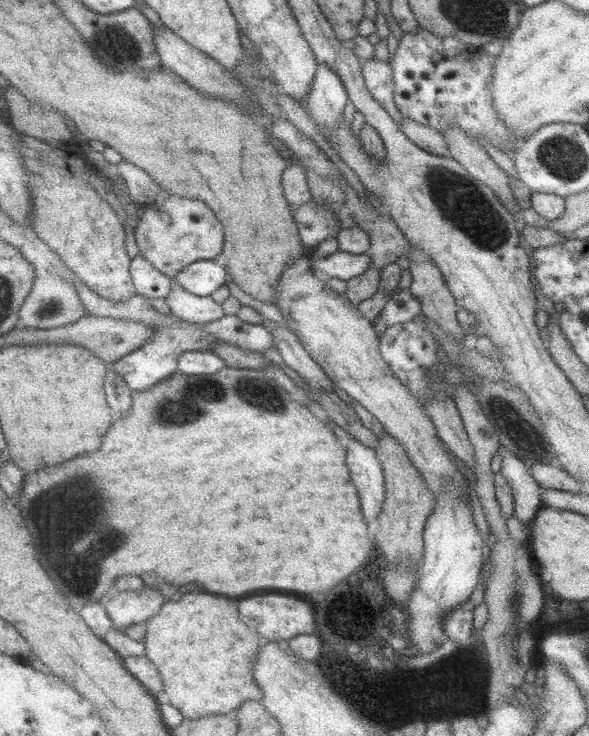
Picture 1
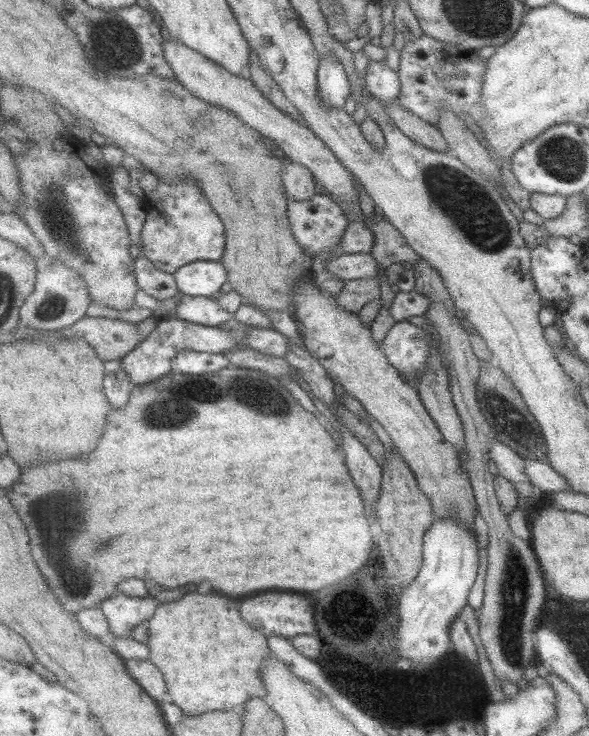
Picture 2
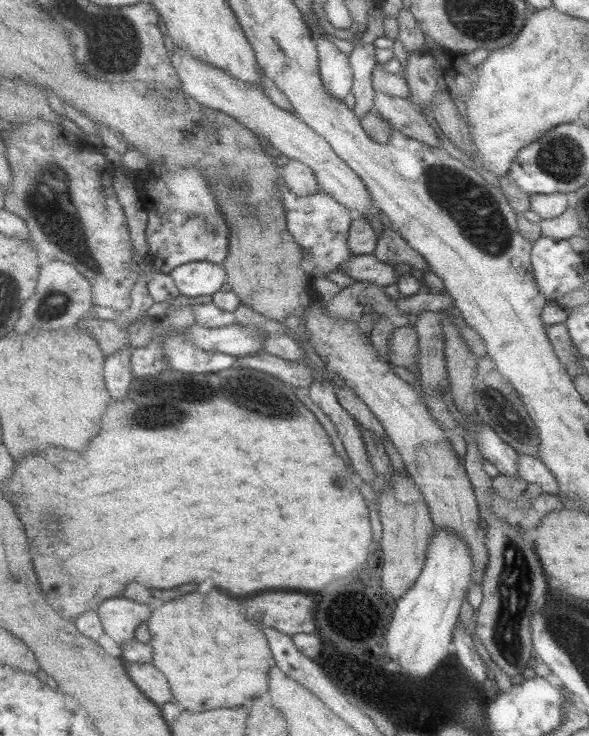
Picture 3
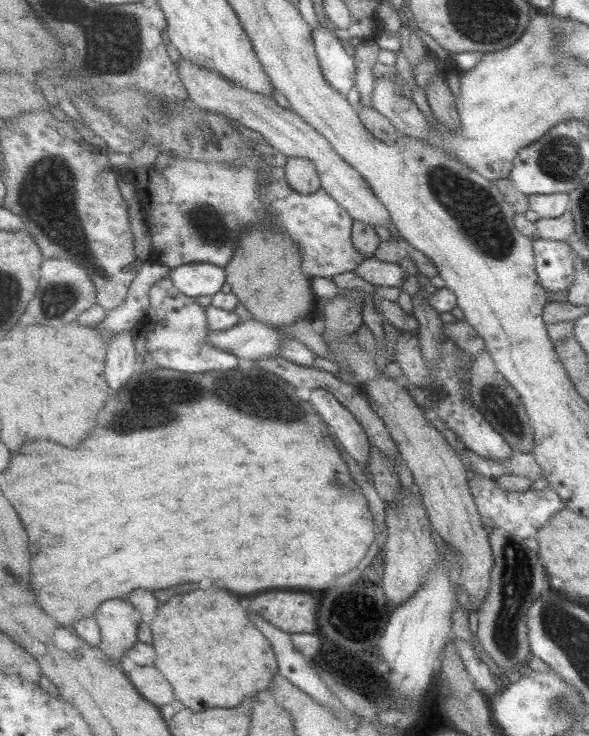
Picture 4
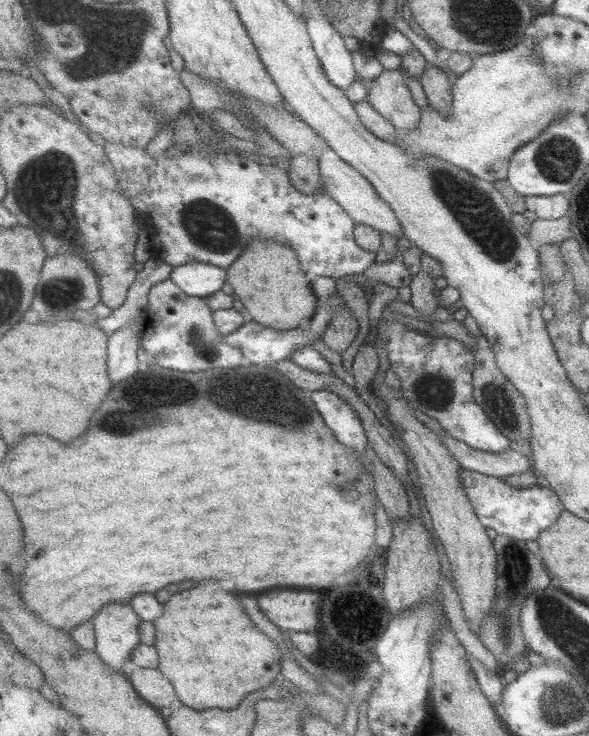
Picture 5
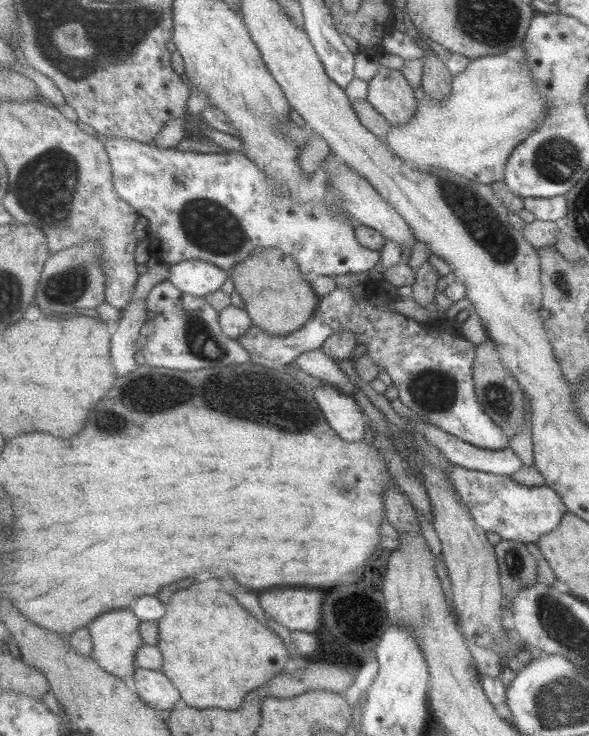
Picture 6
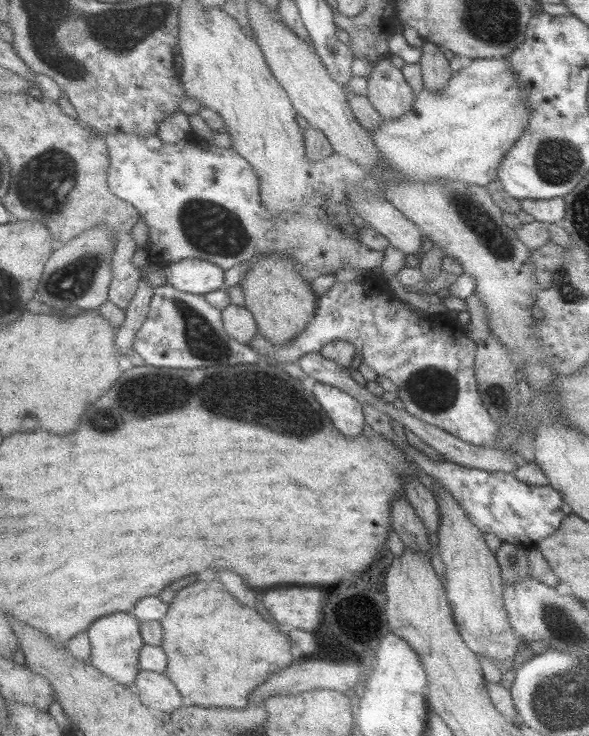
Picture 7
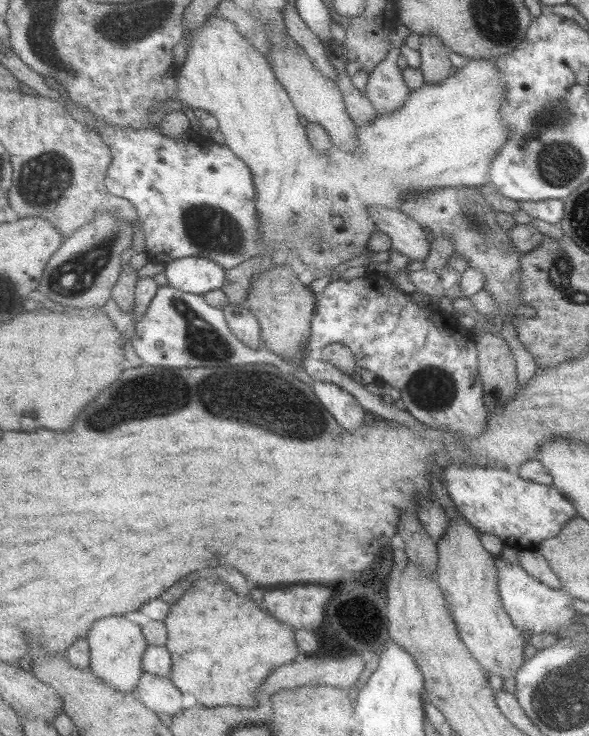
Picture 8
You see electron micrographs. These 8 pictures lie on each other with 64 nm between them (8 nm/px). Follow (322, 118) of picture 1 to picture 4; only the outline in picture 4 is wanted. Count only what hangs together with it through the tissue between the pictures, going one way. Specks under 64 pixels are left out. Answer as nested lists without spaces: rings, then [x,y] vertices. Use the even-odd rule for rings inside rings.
[[[317,24],[312,30],[325,78],[339,93],[348,93],[356,87],[355,58],[343,50],[343,42],[329,28]]]

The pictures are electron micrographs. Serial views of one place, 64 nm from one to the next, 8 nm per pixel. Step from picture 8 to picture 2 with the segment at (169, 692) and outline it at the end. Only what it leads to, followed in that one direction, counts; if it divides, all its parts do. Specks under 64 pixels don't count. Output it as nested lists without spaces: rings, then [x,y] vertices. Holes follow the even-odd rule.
[[[129,659],[126,661],[126,666],[129,672],[133,675],[133,678],[137,679],[137,682],[141,682],[141,686],[144,687],[157,702],[172,702],[171,694],[167,690],[167,682],[163,671],[150,659]]]

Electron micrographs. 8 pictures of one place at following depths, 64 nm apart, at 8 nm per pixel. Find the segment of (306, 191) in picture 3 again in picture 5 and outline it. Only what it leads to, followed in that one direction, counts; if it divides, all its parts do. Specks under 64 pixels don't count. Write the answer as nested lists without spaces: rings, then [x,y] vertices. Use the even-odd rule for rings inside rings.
[[[301,154],[293,156],[291,171],[288,175],[297,190],[300,190],[303,194],[311,195],[322,190],[321,171],[317,156]]]

